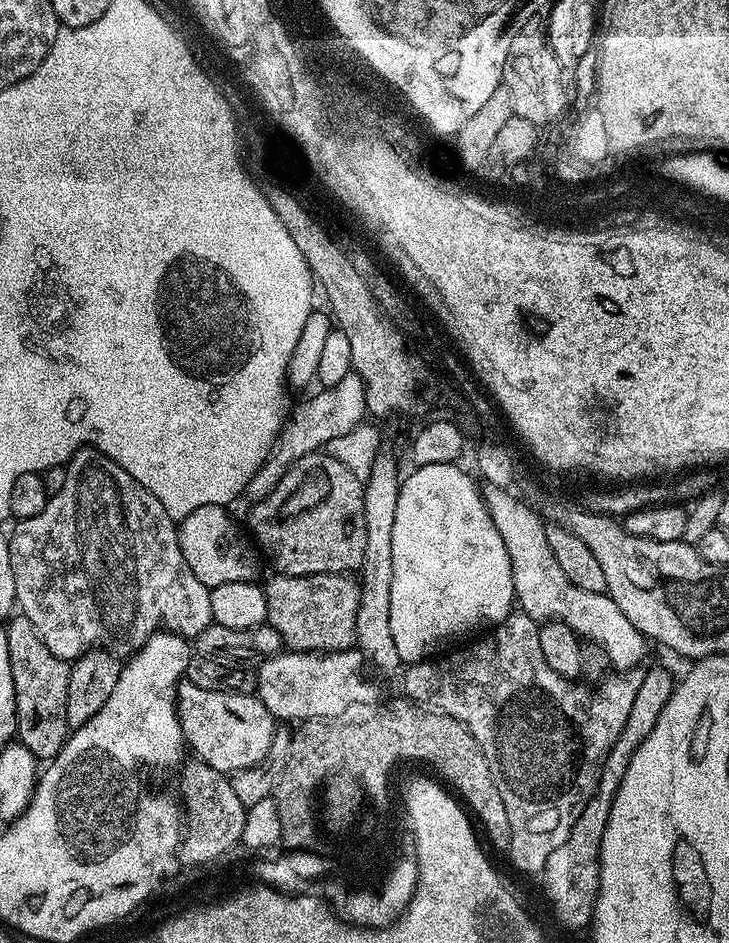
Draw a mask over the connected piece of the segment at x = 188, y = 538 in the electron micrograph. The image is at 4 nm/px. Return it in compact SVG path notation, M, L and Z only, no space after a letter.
M220 504L200 506L193 513L183 515L177 525L182 556L190 570L193 570L194 576L209 590L226 582L250 582L255 579L254 556L244 544L227 512Z

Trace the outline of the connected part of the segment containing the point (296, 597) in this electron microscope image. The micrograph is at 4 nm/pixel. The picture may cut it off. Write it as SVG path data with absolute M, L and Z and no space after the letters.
M323 572L313 576L273 575L269 584L263 585L266 598L266 621L274 630L278 630L281 645L285 649L301 654L323 654L342 652L351 649L356 643L356 619L360 601L360 585L351 575L338 572Z

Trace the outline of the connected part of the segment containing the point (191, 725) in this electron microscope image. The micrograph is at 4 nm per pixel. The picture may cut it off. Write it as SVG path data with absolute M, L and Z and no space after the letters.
M186 678L176 686L176 713L184 732L183 743L188 743L201 761L225 774L244 771L254 767L267 757L272 749L274 717L255 696L243 696L229 690L202 690Z

